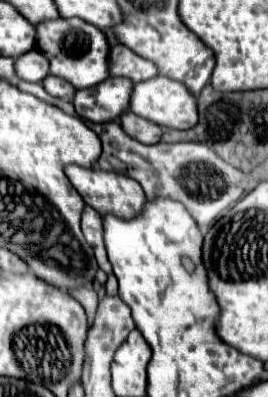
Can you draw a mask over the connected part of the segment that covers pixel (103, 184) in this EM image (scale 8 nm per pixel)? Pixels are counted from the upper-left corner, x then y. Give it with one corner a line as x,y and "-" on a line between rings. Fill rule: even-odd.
67,166
65,168
71,184
75,186
75,190
81,194
81,198
93,208
97,210
101,216
105,214
117,214
117,218
135,218
137,214
141,214
141,210
145,208
145,194
143,188
127,178
125,174
117,174
117,172
105,172
101,168
81,168
81,166

